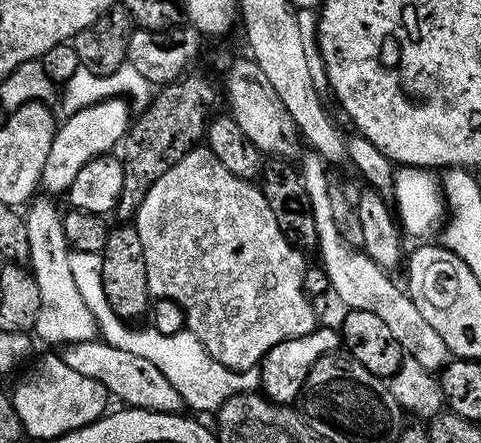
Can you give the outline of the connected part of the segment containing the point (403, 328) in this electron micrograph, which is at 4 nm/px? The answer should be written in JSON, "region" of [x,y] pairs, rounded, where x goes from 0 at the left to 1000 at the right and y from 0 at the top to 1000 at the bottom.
{"region":[[[647,341],[634,343],[622,357],[620,379],[624,400],[632,406],[636,440],[644,440],[644,467],[653,476],[653,503],[657,506],[655,560],[665,562],[665,589],[674,616],[682,625],[682,650],[703,677],[715,686],[717,700],[742,698],[744,702],[769,702],[796,720],[802,738],[819,754],[819,765],[840,786],[842,799],[854,813],[877,819],[877,828],[913,837],[931,822],[936,799],[927,774],[919,774],[919,756],[886,729],[877,702],[861,693],[854,670],[838,650],[832,652],[813,634],[809,619],[778,585],[769,585],[746,560],[723,553],[711,530],[703,530],[703,512],[694,512],[694,467],[686,467],[690,427],[682,418],[684,375]]]}

